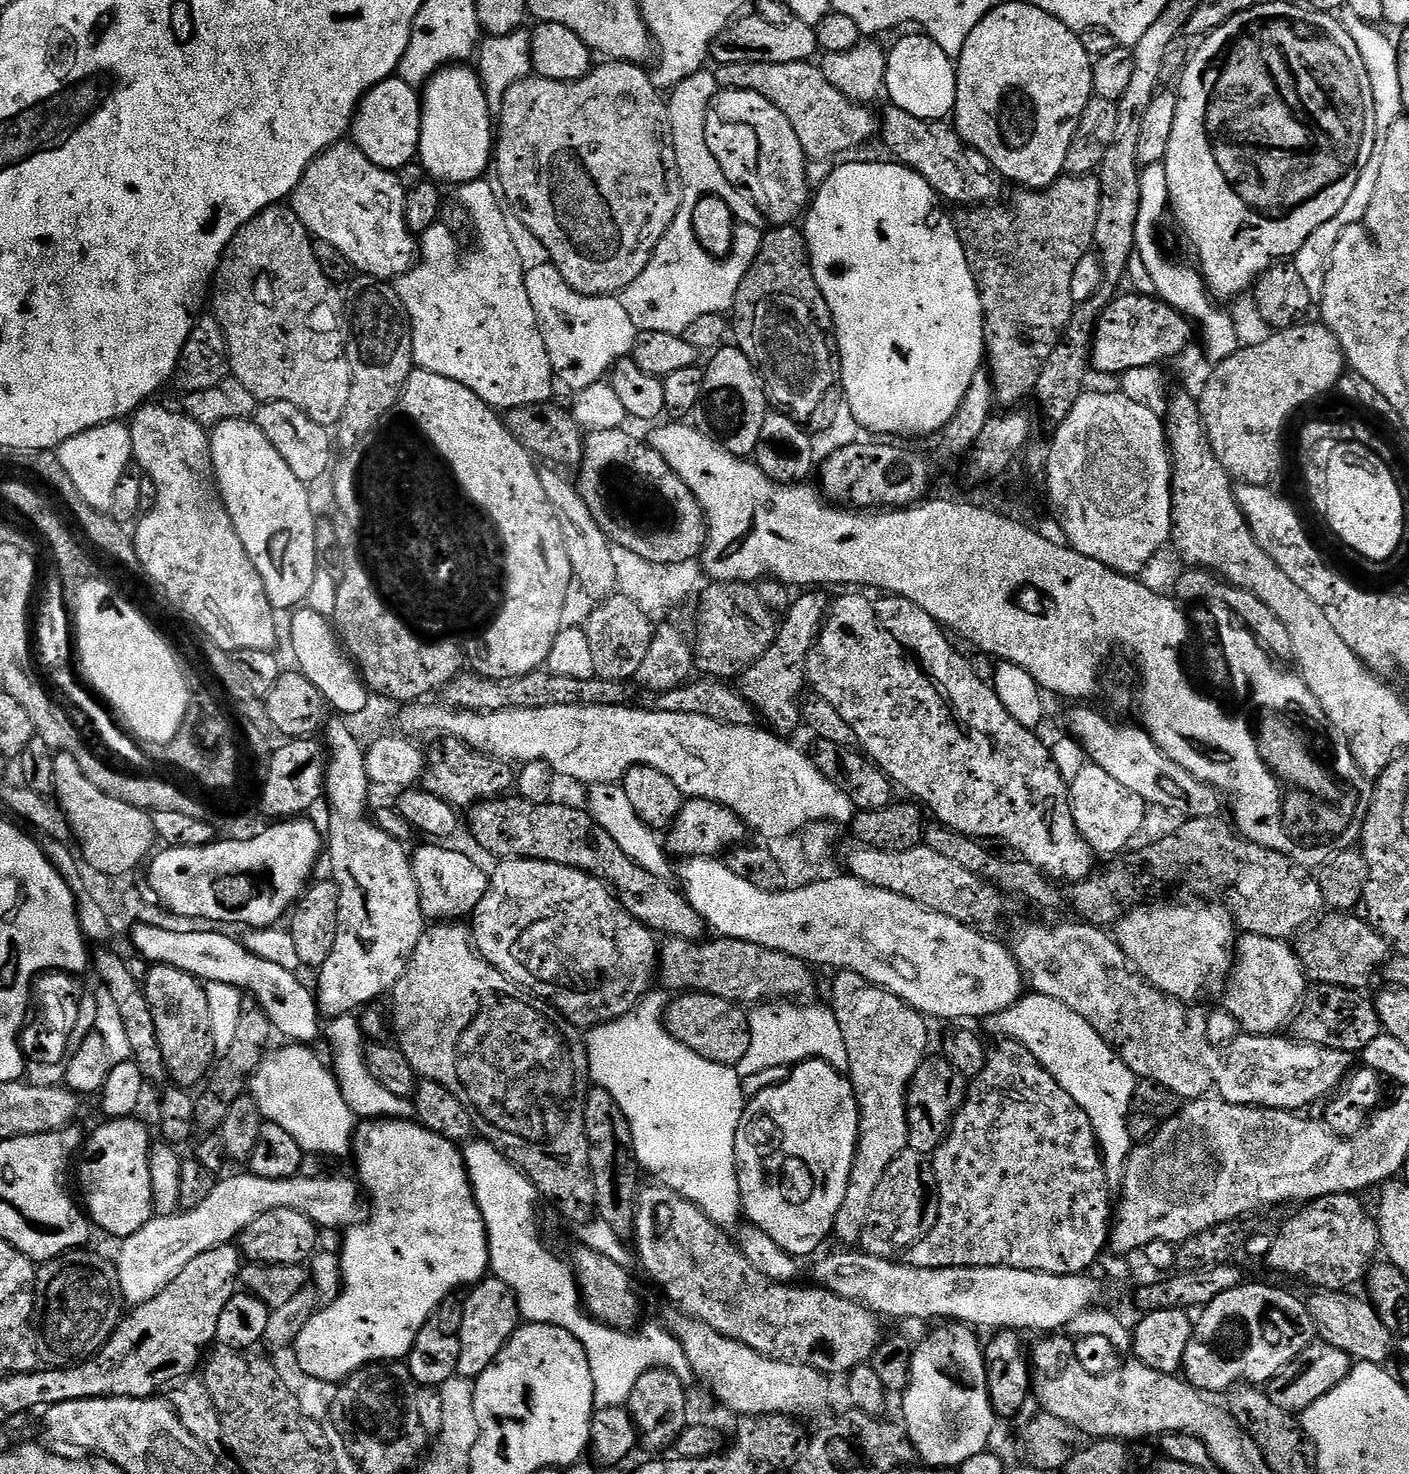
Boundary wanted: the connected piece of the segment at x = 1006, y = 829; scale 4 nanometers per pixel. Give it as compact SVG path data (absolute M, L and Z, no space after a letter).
M860 594L864 596L844 596L841 598L837 604L833 603L831 605L830 611L824 621L824 627L820 629L820 636L816 640L816 645L811 648L808 652L808 678L807 683L812 684L816 689L814 689L815 695L821 696L826 702L830 702L830 706L834 706L834 710L838 710L838 714L842 714L842 718L846 718L846 722L850 722L850 726L854 730L857 741L862 745L864 743L863 751L866 753L869 760L873 764L878 765L878 767L887 774L888 779L895 782L897 785L900 784L909 792L909 797L915 798L929 813L933 812L935 819L945 825L947 829L952 829L956 832L961 832L963 835L971 836L975 838L983 839L1004 839L1006 843L1012 848L1013 853L1019 854L1027 863L1032 863L1033 866L1044 872L1044 875L1051 878L1053 881L1061 882L1060 880L1072 880L1071 882L1079 882L1081 880L1087 880L1089 876L1093 875L1094 869L1092 868L1098 861L1097 853L1093 852L1092 847L1088 845L1082 838L1082 834L1078 834L1078 826L1074 822L1072 817L1072 802L1070 799L1070 784L1064 780L1062 774L1059 773L1058 766L1055 765L1054 758L1052 757L1051 747L1047 743L1045 745L1042 741L1036 737L1037 733L1031 728L1022 726L1018 722L1014 722L1014 718L1010 718L1010 714L1002 706L1002 702L998 698L995 688L992 687L991 683L987 679L984 680L975 672L974 669L968 665L969 661L961 655L956 648L952 649L952 644L947 640L944 635L946 635L945 629L941 625L936 623L934 618L930 618L930 614L926 614L926 610L922 610L918 606L914 606L914 602L909 600L904 600L900 596L894 596L891 594L881 595L879 598L881 600L871 600L871 595Z

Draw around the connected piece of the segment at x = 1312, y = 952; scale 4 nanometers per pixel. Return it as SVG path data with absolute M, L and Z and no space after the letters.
M1351 914L1328 915L1315 926L1309 927L1295 941L1296 955L1300 957L1304 973L1308 975L1309 981L1316 984L1357 990L1367 989L1367 984L1378 976L1390 959L1388 941L1368 921L1360 921Z

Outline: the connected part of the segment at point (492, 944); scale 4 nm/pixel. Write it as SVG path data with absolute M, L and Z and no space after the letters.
M515 858L505 859L501 864L504 865L496 873L494 871L491 873L489 888L486 890L485 897L482 898L481 904L477 906L470 920L472 922L472 924L470 923L472 939L476 951L479 952L483 960L492 964L503 976L513 980L521 988L559 1008L562 1015L581 1030L591 1030L597 1028L599 1024L608 1024L611 1020L620 1020L623 1016L627 1016L629 1012L635 1012L638 1005L643 1001L640 999L648 992L648 983L652 979L655 981L658 976L661 945L656 944L657 933L645 924L638 923L620 904L619 899L609 891L603 880L599 880L596 876L589 876L587 872L580 868L562 866L545 860L518 860Z

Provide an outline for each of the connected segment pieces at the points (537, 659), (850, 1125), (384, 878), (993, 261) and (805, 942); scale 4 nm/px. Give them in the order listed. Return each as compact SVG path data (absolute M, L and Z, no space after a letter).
M416 368L404 383L404 395L400 400L408 404L408 412L428 428L428 436L444 448L444 456L456 464L460 480L468 484L468 492L472 492L472 496L476 496L476 500L500 520L500 528L504 528L504 536L508 536L508 608L504 608L500 624L496 624L492 636L488 636L488 664L478 665L479 675L491 680L517 680L519 676L543 669L550 646L554 646L554 638L558 638L560 629L565 627L564 603L568 600L568 587L574 584L574 577L566 538L554 506L550 506L546 490L542 490L541 469L536 468L537 461L516 441L507 423L496 417L499 416L497 409L482 402L482 398L478 398L474 390L462 386L462 382L454 382L454 378L442 378L442 374Z
M806 1060L792 1068L790 1078L786 1078L781 1084L772 1088L764 1089L757 1096L751 1097L747 1101L744 1109L744 1116L740 1120L740 1129L736 1132L736 1163L740 1174L740 1206L747 1223L753 1228L760 1228L782 1250L786 1250L790 1255L803 1258L811 1252L816 1252L820 1248L820 1243L829 1235L833 1235L836 1227L836 1217L840 1215L846 1190L852 1182L852 1168L856 1164L856 1157L860 1146L860 1107L856 1101L856 1092L852 1089L851 1079L843 1071L835 1068L834 1065L827 1064L824 1060Z
M332 718L332 719L329 719L329 720L328 720L328 721L327 721L327 724L326 724L326 733L327 733L327 732L328 732L328 740L327 740L327 739L326 739L326 748L327 748L327 751L328 751L328 752L329 752L329 753L331 753L331 756L330 756L330 759L329 759L329 762L328 762L328 766L327 766L327 769L326 769L326 796L327 796L327 799L328 799L328 796L329 796L329 798L330 798L330 799L332 799L332 833L330 833L330 834L329 834L329 833L327 833L327 836L326 836L326 852L327 852L327 855L329 855L329 854L330 854L330 855L332 855L332 868L333 868L333 870L334 870L334 871L336 871L336 875L334 875L334 880L335 880L335 882L336 882L336 884L338 884L338 885L339 885L339 887L340 887L340 909L339 909L339 910L338 910L338 922L339 922L339 923L340 923L340 925L339 925L339 926L338 926L338 932L337 932L337 941L336 941L336 942L334 942L334 948L333 948L333 952L332 952L332 954L331 954L331 955L330 955L330 957L329 957L329 958L328 958L328 960L326 960L326 962L325 962L325 964L324 964L324 965L322 965L322 966L321 966L321 967L320 967L320 968L319 968L319 969L318 969L318 975L320 975L320 992L319 992L319 988L318 988L318 1007L319 1007L319 1009L320 1009L320 1011L321 1011L321 1013L323 1013L323 1015L324 1015L324 1016L325 1016L325 1017L328 1017L328 1018L331 1018L331 1017L333 1017L333 1016L346 1016L346 1015L349 1015L349 1014L352 1014L352 1013L355 1013L355 1012L356 1012L356 1011L357 1011L357 1010L356 1010L356 1009L355 1009L355 1008L360 1008L360 1007L361 1007L361 1008L360 1008L360 1009L363 1009L363 1008L364 1008L364 1007L365 1007L365 1006L368 1006L368 1005L364 1005L364 1006L363 1006L363 1004L368 1004L368 1003L370 1003L370 1002L371 1002L371 1000L376 1000L376 999L378 999L378 998L379 998L379 996L380 996L380 995L382 995L382 994L383 994L383 992L384 992L384 995L385 995L385 994L388 994L388 993L391 993L391 991L392 991L392 989L393 989L393 988L395 988L395 986L396 986L396 983L398 983L398 982L399 982L399 981L400 981L400 980L401 980L401 978L403 978L403 977L404 977L404 972L405 972L405 971L406 971L406 969L408 969L408 961L409 961L409 960L411 960L411 959L412 959L412 955L413 955L413 954L414 954L414 950L415 950L415 949L416 949L416 947L417 947L417 946L418 946L418 942L419 942L419 941L420 941L420 939L421 939L421 938L422 938L422 934L423 934L423 933L424 933L424 929L425 929L425 927L426 927L426 919L425 919L425 916L424 916L424 914L423 914L423 910L421 910L421 909L420 909L420 898L419 898L419 888L418 888L418 882L417 882L417 881L416 881L416 880L415 880L415 870L414 870L414 868L413 868L413 861L412 861L412 860L411 860L411 859L410 859L410 856L409 856L409 853L408 853L408 852L407 852L407 854L406 854L406 853L404 853L404 848L405 848L405 845L404 845L404 844L403 844L403 843L401 843L401 841L399 841L399 840L396 840L396 839L395 839L395 838L394 838L394 837L392 837L392 836L388 836L388 835L385 835L385 834L384 834L384 832L383 832L383 830L382 830L382 829L381 829L381 828L380 828L380 827L379 827L379 826L377 826L377 825L376 825L376 824L375 824L375 823L373 823L373 822L372 822L372 824L371 824L371 822L370 822L370 821L368 821L368 820L364 820L364 819L366 819L366 818L367 818L367 816L368 816L368 791L370 791L370 790L371 790L371 791L373 791L373 788L374 788L374 785L373 785L373 783L372 783L372 781L371 781L371 780L369 780L369 778L368 778L368 770L367 770L367 760L366 760L366 758L365 758L365 757L364 757L364 754L365 754L365 751L366 751L366 748L365 748L365 745L364 745L364 744L363 744L363 743L362 743L362 744L361 744L361 745L360 745L360 744L359 744L359 742L358 742L358 741L356 741L356 736L355 736L355 734L354 734L354 733L352 733L352 732L351 732L351 730L350 730L350 729L348 729L348 728L347 728L347 726L346 726L346 725L344 725L344 724L343 724L343 723L344 723L344 724L347 724L347 723L345 723L345 721L344 721L344 720L343 720L343 719L340 719L340 718Z
M1065 174L1048 188L1017 192L1020 193L1009 202L1008 208L972 206L954 220L982 302L986 368L1000 406L1019 405L1016 404L1019 400L1027 396L1029 399L1035 393L1038 374L1042 374L1046 358L1054 354L1054 346L1058 346L1077 305L1070 294L1070 282L1078 262L1093 251L1100 210L1100 182L1095 175Z
M694 856L685 859L683 863L681 863L684 865L682 865L681 868L679 865L678 868L678 880L680 876L681 881L679 880L679 883L682 885L682 891L684 893L685 898L690 902L690 906L694 906L694 910L698 910L698 914L702 919L704 919L705 925L707 925L707 927L711 929L711 931L712 928L714 931L716 931L713 933L715 933L717 937L727 938L730 940L745 940L746 942L754 942L758 946L766 946L770 950L778 950L779 952L785 952L786 954L790 954L794 958L803 960L812 966L817 966L816 964L825 964L826 967L832 968L831 970L843 970L845 972L853 972L854 974L858 974L862 978L866 978L870 983L877 984L879 988L884 988L888 992L893 992L896 996L901 996L903 1000L911 1006L911 1008L915 1008L917 1012L923 1014L925 1017L928 1018L933 1018L932 1016L941 1016L941 1018L944 1020L960 1020L956 1022L964 1022L967 1021L964 1020L967 1018L967 1016L976 1016L976 1018L983 1018L988 1015L994 1015L995 1012L1004 1011L1007 1008L1011 1007L1013 1004L1015 1004L1018 1000L1020 1000L1022 993L1025 991L1025 989L1023 988L1026 988L1026 977L1024 973L1021 972L1020 964L1018 963L1018 961L1016 961L1015 956L1012 955L1011 951L1009 951L1007 947L1003 948L1003 946L1000 945L998 941L991 940L991 938L988 936L983 936L983 934L980 933L983 931L977 930L975 927L963 924L962 922L958 922L957 920L955 920L954 918L950 918L946 914L938 914L937 912L930 911L929 908L923 908L921 904L916 904L910 898L906 898L905 896L899 896L898 894L894 894L893 892L890 892L888 890L882 890L881 888L875 888L874 886L870 886L869 884L863 884L862 881L856 879L856 877L851 874L839 874L838 876L830 878L829 880L813 880L811 882L804 882L799 885L801 888L792 888L789 890L789 892L772 892L776 890L769 890L767 887L752 883L752 881L748 879L747 875L741 874L739 871L737 871L735 867L729 866L729 868L727 868L727 866L724 865L722 861L723 859L713 858L710 856Z

